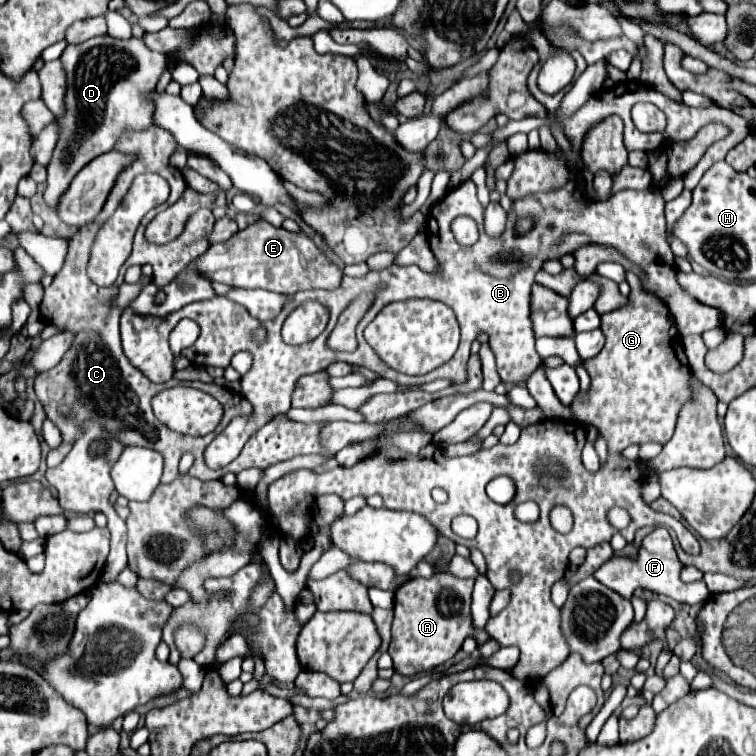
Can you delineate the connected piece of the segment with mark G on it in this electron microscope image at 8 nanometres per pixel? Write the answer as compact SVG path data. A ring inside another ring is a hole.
M629 274L629 282L631 304L601 314L605 346L595 358L585 360L591 388L571 404L577 422L591 424L601 432L609 454L621 454L631 444L667 444L675 432L681 406L693 398L691 368L679 342L681 336L669 322L669 308L647 292L635 274ZM623 368L633 370L623 376Z

